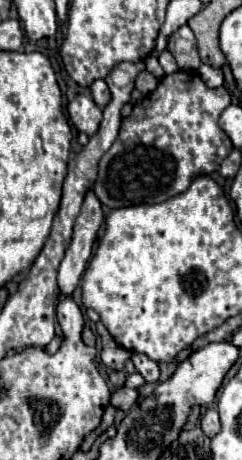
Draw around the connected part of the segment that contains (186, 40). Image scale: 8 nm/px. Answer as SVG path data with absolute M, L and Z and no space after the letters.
M188 26L178 28L168 44L168 52L172 52L172 56L176 58L180 70L186 72L196 72L200 66L200 56L196 50L196 38Z

